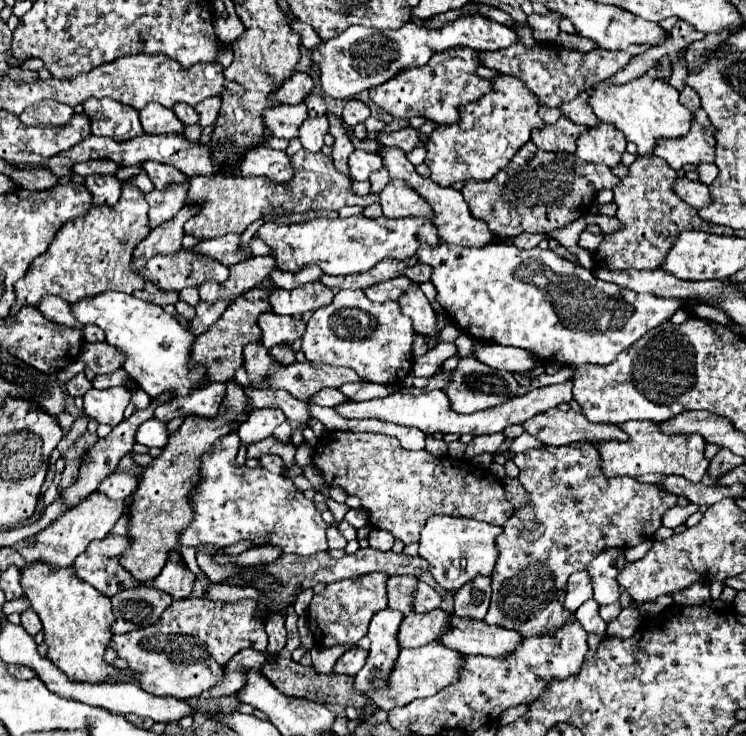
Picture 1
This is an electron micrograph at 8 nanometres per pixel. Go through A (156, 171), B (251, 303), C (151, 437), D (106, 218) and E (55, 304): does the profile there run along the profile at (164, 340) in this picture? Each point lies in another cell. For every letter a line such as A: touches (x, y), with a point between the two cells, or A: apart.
A: apart
B: touches (203, 365)
C: touches (159, 420)
D: touches (102, 292)
E: touches (75, 316)

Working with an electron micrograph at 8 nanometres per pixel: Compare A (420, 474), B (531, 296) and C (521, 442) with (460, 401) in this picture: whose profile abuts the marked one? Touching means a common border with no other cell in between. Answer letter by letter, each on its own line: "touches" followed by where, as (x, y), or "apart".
A: apart
B: touches (468, 335)
C: apart

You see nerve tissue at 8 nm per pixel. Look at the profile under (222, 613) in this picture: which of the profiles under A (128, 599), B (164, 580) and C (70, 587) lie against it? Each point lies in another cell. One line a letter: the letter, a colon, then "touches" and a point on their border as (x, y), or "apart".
A: touches (147, 626)
B: touches (181, 598)
C: touches (135, 673)

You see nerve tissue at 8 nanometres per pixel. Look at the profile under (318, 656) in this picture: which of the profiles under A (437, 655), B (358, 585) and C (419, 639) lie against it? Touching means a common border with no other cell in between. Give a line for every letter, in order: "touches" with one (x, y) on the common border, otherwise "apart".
A: apart
B: touches (334, 645)
C: apart

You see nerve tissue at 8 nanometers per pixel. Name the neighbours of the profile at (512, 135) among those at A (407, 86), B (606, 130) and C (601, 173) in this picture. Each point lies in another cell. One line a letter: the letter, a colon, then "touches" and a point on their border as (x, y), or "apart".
A: touches (469, 104)
B: apart
C: touches (501, 168)

